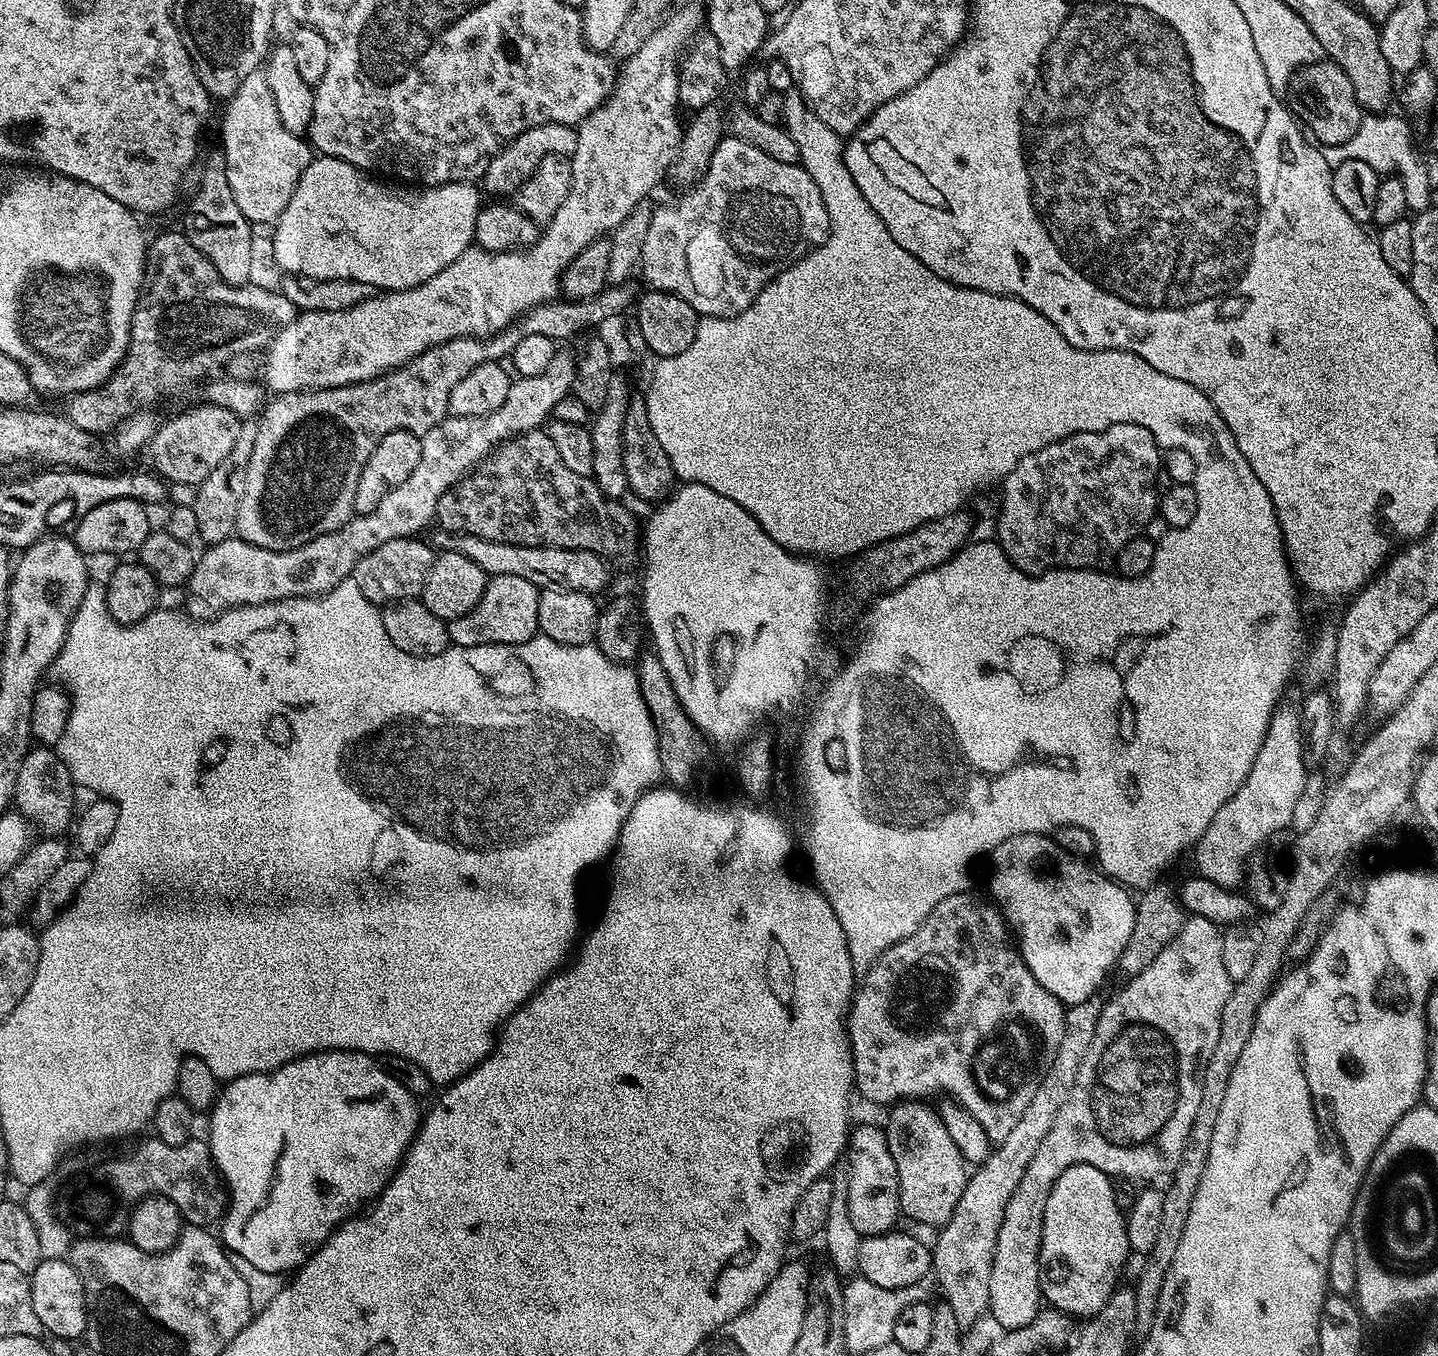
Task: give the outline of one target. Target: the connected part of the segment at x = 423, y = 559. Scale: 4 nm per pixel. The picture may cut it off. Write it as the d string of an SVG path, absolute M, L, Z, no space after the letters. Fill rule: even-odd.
M407 536L394 538L394 542L385 542L378 550L370 550L356 562L350 579L366 594L371 604L387 606L397 600L410 600L419 597L424 590L426 574L434 559L431 543L423 544L423 539Z

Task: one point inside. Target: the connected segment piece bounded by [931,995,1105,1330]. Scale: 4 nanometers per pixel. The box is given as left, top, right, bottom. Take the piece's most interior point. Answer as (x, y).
(962, 1257)

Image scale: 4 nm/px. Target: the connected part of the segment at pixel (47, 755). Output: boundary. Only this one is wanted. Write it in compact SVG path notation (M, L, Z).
M48 746L29 747L26 758L22 758L22 766L18 770L16 795L14 797L15 811L27 818L29 824L41 837L60 838L64 831L74 824L72 803L76 796L72 793L74 781L70 770L60 761L59 751Z

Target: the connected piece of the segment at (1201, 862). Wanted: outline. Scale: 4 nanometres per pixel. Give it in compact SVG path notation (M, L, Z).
M1281 703L1277 707L1275 714L1272 715L1272 721L1266 732L1266 738L1258 750L1258 758L1254 766L1250 766L1250 774L1242 786L1214 814L1210 826L1202 834L1202 838L1194 845L1196 852L1195 871L1201 876L1205 876L1210 882L1214 882L1223 888L1233 890L1239 889L1246 880L1246 869L1248 861L1255 852L1260 851L1268 839L1275 832L1285 831L1289 827L1288 823L1296 816L1296 807L1300 804L1300 799L1304 796L1304 787L1308 784L1308 768L1306 763L1306 749L1304 747L1304 731L1300 725L1300 708Z

